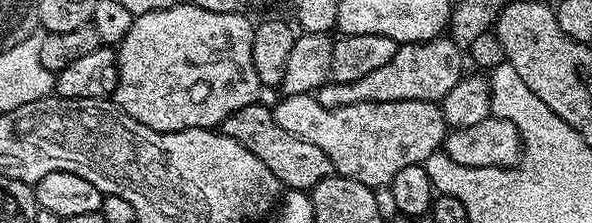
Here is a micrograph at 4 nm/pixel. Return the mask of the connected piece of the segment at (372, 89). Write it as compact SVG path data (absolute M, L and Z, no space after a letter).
M449 37L430 39L427 43L403 43L389 67L376 69L368 77L351 83L331 82L319 87L316 97L325 107L347 107L357 103L395 103L396 101L428 101L433 103L442 98L461 81L464 74L464 51Z

